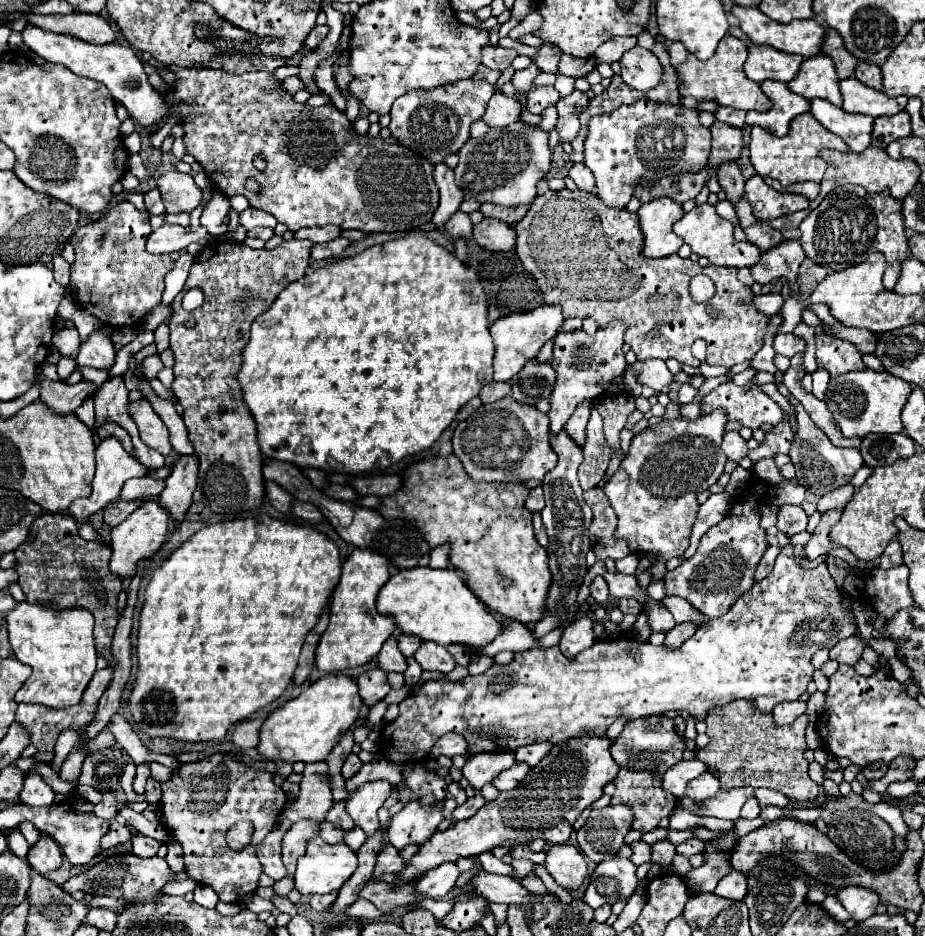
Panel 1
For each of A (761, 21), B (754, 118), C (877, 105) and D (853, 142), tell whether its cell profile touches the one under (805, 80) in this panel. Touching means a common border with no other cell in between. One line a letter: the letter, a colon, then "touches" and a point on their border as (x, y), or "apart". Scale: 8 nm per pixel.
A: touches (812, 55)
B: touches (797, 93)
C: touches (840, 92)
D: touches (827, 101)

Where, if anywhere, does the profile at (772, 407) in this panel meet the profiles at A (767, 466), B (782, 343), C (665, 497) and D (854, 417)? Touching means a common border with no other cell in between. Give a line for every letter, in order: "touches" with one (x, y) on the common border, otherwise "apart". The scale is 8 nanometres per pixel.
A: apart
B: apart
C: touches (716, 410)
D: apart

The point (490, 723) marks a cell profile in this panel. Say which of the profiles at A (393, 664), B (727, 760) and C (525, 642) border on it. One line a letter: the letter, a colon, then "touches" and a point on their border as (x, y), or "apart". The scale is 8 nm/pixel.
A: apart
B: touches (739, 699)
C: touches (528, 649)

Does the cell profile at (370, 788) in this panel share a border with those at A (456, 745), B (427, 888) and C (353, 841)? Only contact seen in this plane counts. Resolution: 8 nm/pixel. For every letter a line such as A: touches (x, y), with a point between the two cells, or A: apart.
A: apart
B: apart
C: touches (362, 829)

